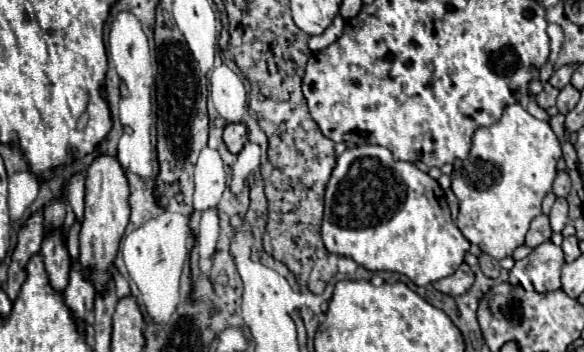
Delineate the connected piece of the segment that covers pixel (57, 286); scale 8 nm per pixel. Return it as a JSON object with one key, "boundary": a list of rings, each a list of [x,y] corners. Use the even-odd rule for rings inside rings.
{"boundary":[[[60,231],[52,233],[48,239],[42,241],[42,257],[48,273],[48,283],[56,293],[64,293],[68,287],[68,273],[70,273],[70,257],[62,243]]]}

